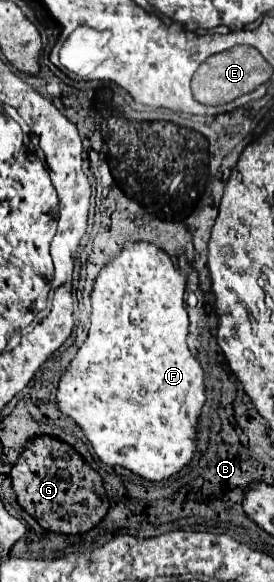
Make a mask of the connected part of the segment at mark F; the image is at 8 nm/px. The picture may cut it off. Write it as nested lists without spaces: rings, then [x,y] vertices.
[[[150,242],[126,244],[94,280],[88,340],[62,374],[56,392],[58,410],[82,428],[100,462],[122,466],[150,482],[162,482],[192,462],[200,414],[206,402],[204,370],[186,344],[190,322],[184,306],[184,290],[186,276],[162,248]]]

